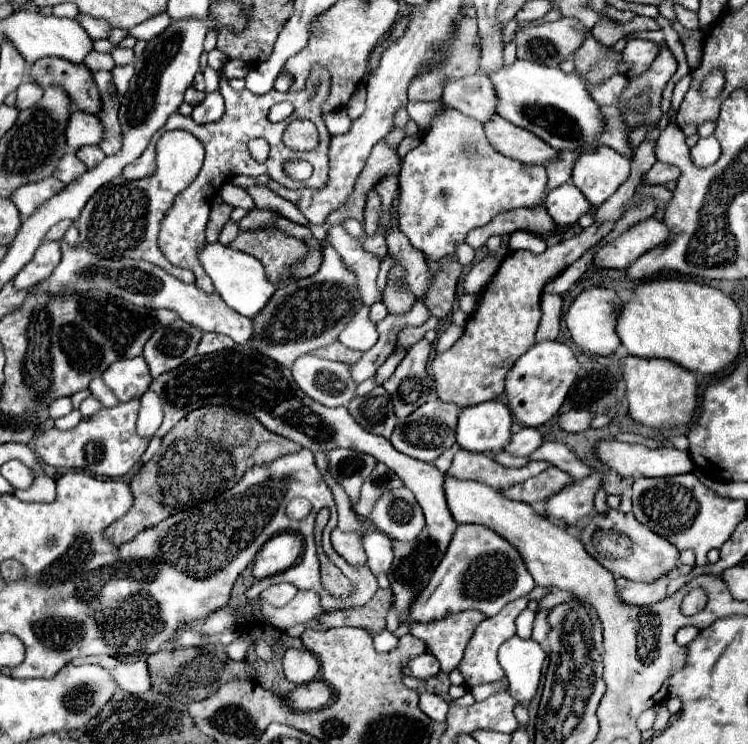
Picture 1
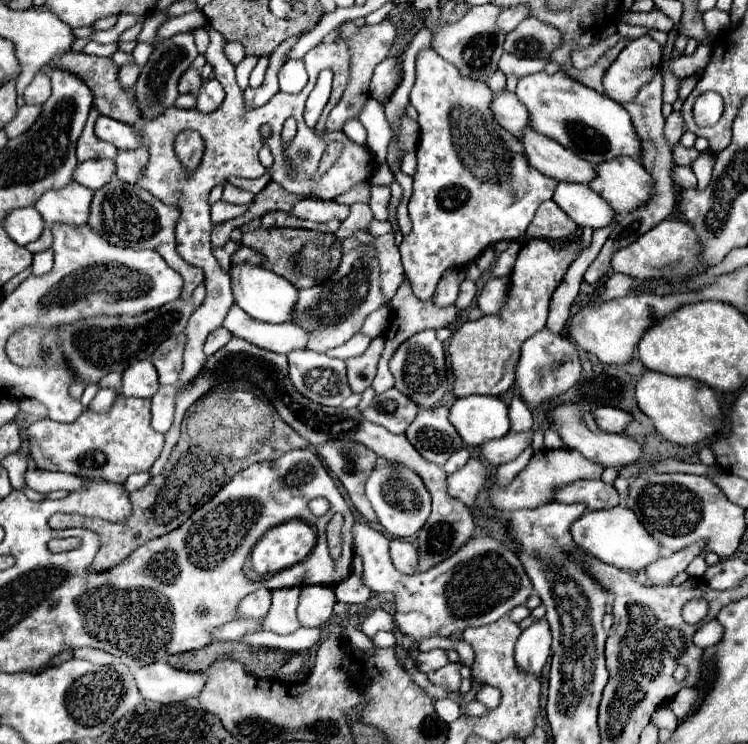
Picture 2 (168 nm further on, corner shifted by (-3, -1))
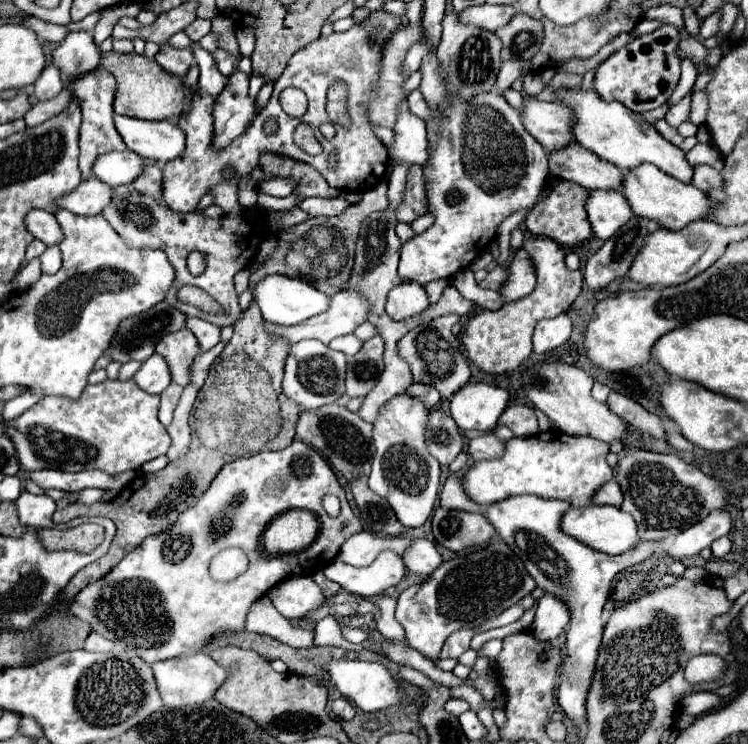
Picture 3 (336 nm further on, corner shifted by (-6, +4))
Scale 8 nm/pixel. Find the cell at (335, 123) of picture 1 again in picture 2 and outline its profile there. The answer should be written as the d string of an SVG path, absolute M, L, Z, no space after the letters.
M358 120L346 122L344 132L346 132L346 136L348 136L352 142L356 142L356 144L366 144L366 128L364 128Z

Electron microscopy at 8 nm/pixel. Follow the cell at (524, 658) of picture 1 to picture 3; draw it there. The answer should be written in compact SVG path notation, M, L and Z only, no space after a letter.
M545 593L539 599L531 633L539 641L555 641L565 631L567 623L569 623L567 605L563 601L559 601L557 597Z

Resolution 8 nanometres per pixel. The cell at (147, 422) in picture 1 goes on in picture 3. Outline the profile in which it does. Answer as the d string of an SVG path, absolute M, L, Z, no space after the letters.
M171 383L163 393L161 393L161 405L159 405L159 421L167 427L173 419L173 411L177 407L177 401L179 401L179 395L181 395L183 387Z

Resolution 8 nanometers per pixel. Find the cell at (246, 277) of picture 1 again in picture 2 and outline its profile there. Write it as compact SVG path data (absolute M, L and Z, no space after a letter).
M232 266L230 268L230 278L232 278L232 292L236 304L248 312L252 318L262 320L262 322L272 322L272 324L284 324L292 322L294 316L294 306L298 302L298 288L292 286L286 278L280 278L278 274L272 274L270 270L264 270L260 266Z

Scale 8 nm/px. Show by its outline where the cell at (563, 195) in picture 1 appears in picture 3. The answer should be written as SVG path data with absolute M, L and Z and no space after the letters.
M589 189L585 211L589 215L589 223L593 227L595 237L609 239L621 225L631 219L631 207L625 201L621 191L605 191L605 189Z

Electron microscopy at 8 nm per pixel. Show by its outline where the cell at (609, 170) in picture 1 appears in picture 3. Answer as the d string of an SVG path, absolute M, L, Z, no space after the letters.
M639 165L635 169L629 169L627 175L623 177L621 191L623 191L627 203L631 203L631 209L633 209L635 215L655 219L663 227L675 229L675 231L683 229L691 221L707 217L707 213L711 209L711 203L713 203L707 197L707 193L699 191L693 185L687 185L687 183L681 183L681 181L673 179L671 175L659 171L655 165Z

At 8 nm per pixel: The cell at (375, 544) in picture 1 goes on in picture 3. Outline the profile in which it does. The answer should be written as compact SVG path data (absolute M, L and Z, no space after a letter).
M413 539L403 553L405 567L415 575L431 575L435 571L435 565L439 565L441 561L443 559L439 551L427 539Z

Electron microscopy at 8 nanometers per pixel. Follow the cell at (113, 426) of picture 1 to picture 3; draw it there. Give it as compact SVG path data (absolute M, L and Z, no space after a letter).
M105 379L99 385L87 385L79 401L67 401L65 397L43 397L37 405L27 409L13 421L5 423L5 431L11 437L19 461L27 471L37 469L61 469L61 471L87 471L99 469L111 475L135 471L143 463L165 455L169 449L169 433L157 419L159 395L145 393L133 379L111 381Z

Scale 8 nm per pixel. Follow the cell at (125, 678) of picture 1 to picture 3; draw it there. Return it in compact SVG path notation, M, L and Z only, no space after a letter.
M193 653L187 657L175 657L167 661L153 663L153 677L159 689L159 695L169 709L181 709L187 705L201 705L207 699L213 697L215 689L225 681L225 669L217 665L209 655L205 653Z

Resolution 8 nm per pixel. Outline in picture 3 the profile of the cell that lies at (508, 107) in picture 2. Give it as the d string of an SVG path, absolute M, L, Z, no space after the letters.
M523 97L523 107L519 113L527 133L533 135L547 153L573 141L571 113L567 107L551 101L539 101L535 97Z

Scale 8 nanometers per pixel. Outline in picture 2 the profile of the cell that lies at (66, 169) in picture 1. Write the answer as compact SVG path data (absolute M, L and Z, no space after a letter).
M88 160L78 164L74 180L82 186L88 186L90 190L104 188L116 174L114 160Z

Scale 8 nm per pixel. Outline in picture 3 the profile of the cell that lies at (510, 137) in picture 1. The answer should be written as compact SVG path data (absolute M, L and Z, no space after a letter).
M579 143L549 153L549 169L557 179L579 183L585 189L619 189L623 181L623 173L615 165L599 159Z

